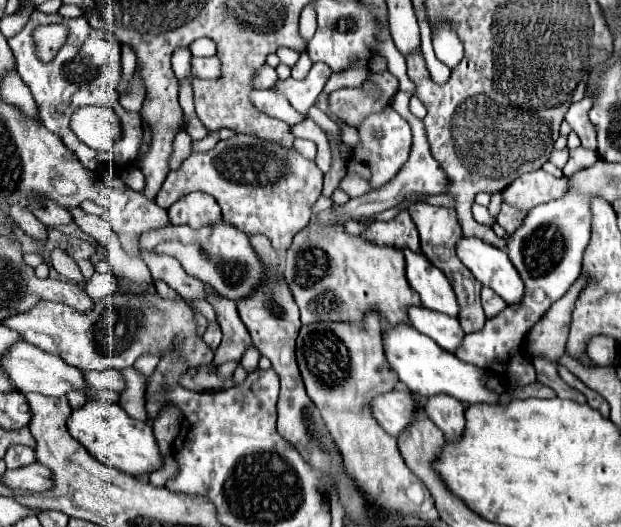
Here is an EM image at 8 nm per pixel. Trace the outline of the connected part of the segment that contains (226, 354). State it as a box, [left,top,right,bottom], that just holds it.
[206,294,252,368]

